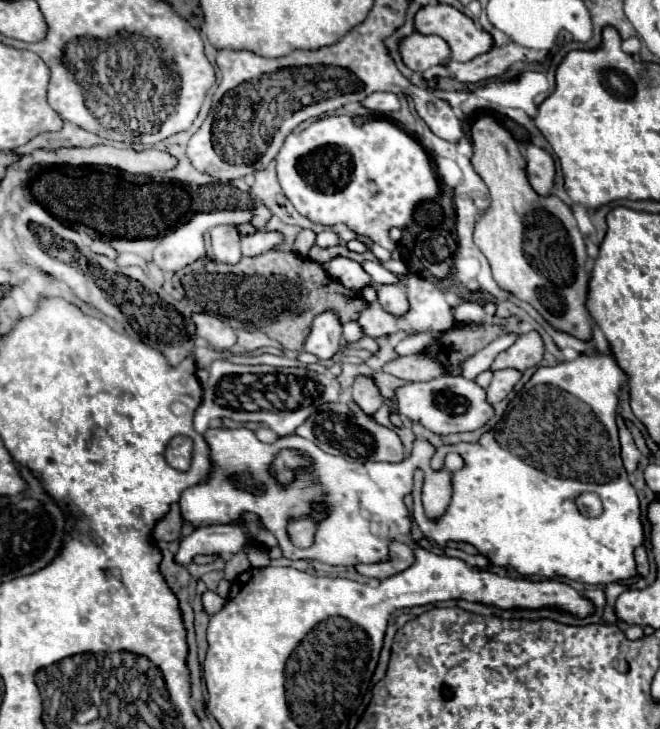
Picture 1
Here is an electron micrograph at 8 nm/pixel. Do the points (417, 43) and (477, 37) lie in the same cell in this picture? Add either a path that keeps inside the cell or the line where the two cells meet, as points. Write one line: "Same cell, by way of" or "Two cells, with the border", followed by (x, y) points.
Two cells, with the border (416, 31), (420, 32), (421, 34), (435, 35), (443, 38), (443, 40), (445, 40), (445, 42), (449, 44), (452, 59)

